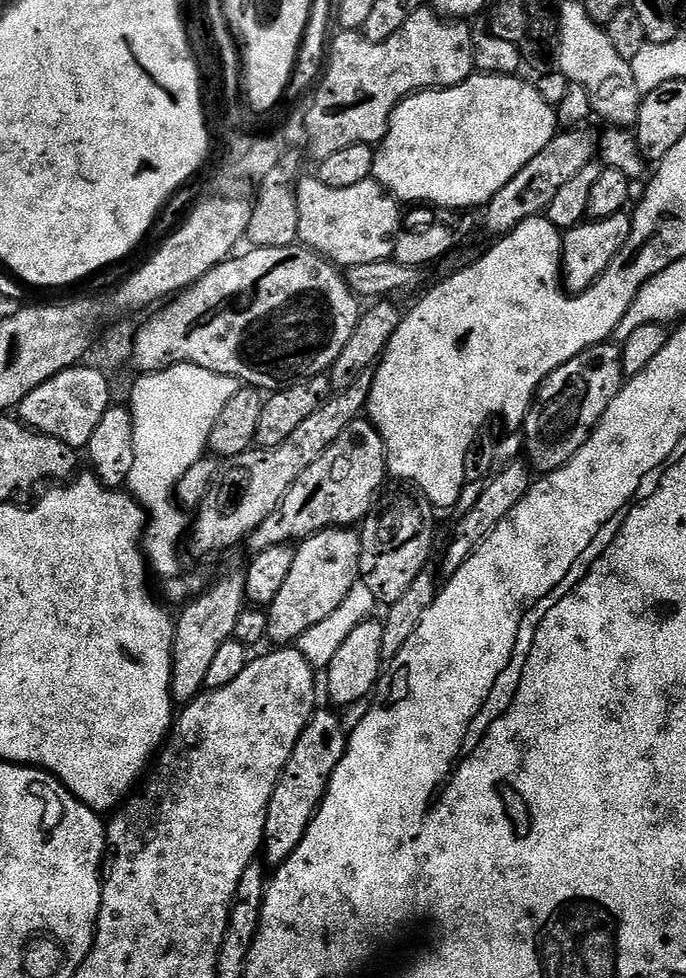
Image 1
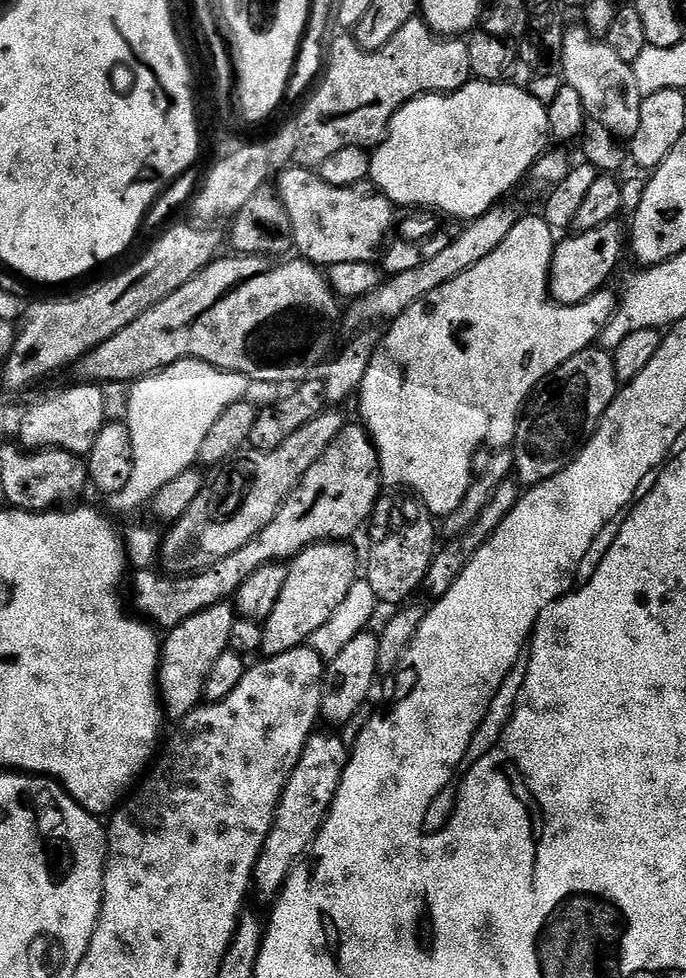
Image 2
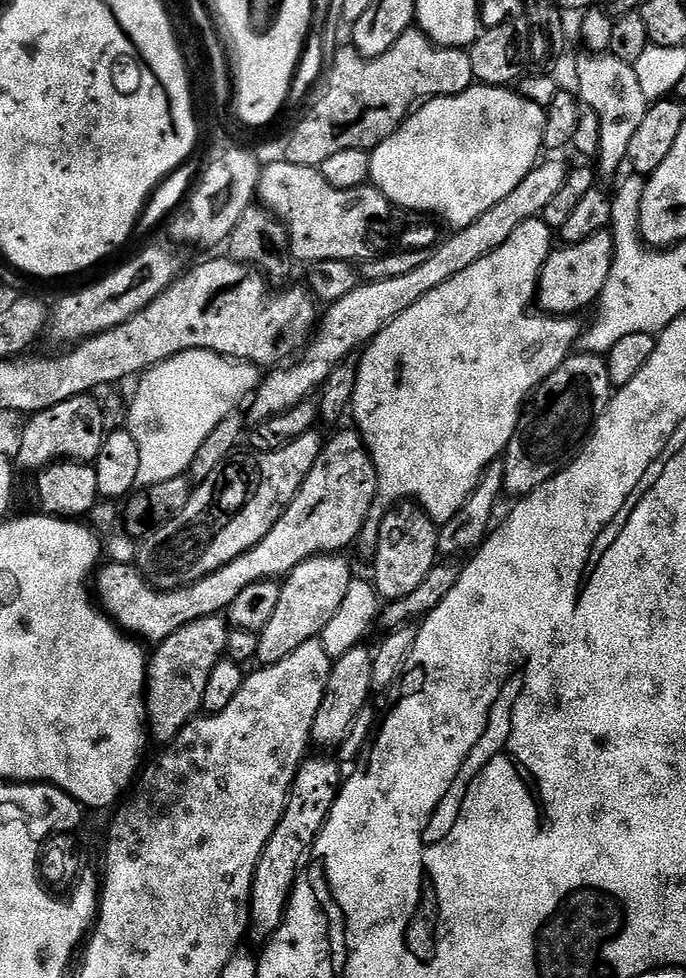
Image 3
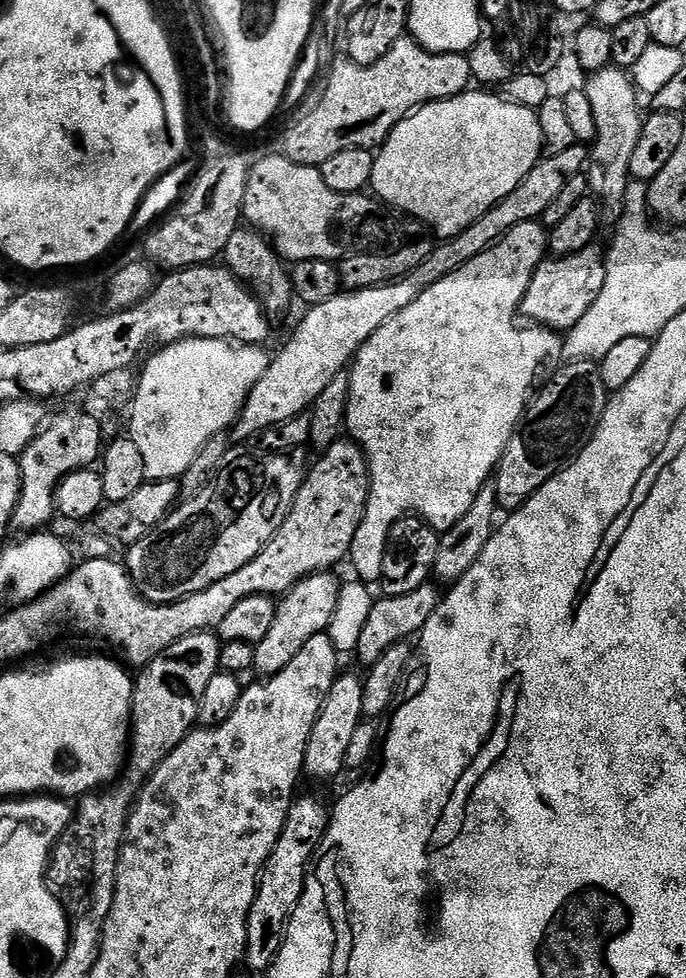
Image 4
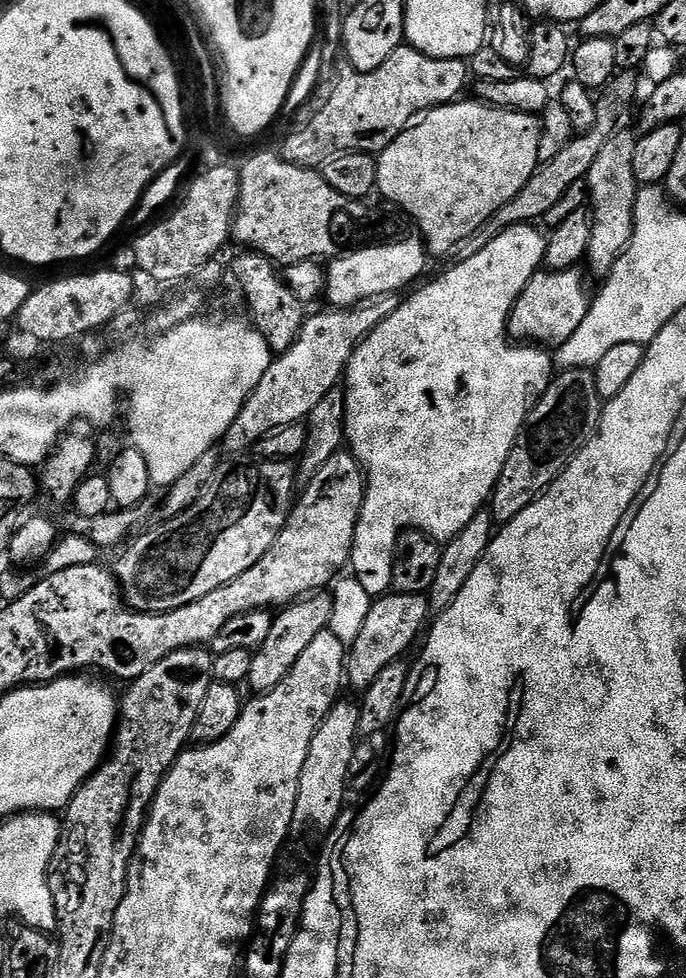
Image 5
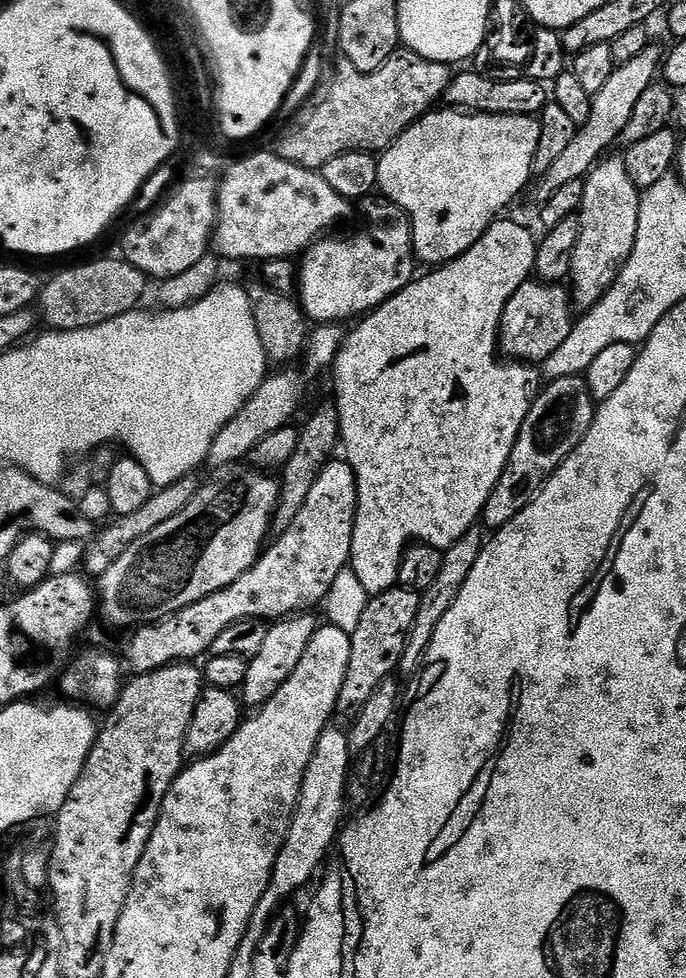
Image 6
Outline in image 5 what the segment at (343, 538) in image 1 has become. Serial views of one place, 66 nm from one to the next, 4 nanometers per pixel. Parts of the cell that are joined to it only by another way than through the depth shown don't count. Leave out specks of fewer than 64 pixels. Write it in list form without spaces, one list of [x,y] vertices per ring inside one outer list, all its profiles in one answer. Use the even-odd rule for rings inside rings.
[[[324,590],[311,593],[279,609],[272,617],[270,634],[266,642],[262,642],[262,646],[252,652],[252,665],[246,681],[247,687],[252,687],[253,693],[263,694],[274,686],[278,686],[278,682],[282,682],[282,678],[290,674],[294,662],[298,662],[302,650],[306,650],[306,646],[314,642],[314,637],[326,631],[331,613],[332,597]]]

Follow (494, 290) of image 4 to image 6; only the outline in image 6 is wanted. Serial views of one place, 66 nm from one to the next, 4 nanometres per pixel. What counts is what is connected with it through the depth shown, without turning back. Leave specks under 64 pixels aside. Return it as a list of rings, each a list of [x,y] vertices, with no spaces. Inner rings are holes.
[[[497,218],[482,234],[482,238],[478,238],[478,242],[470,250],[466,250],[466,254],[462,254],[457,260],[452,260],[449,264],[437,267],[429,276],[421,275],[419,278],[413,279],[412,283],[407,284],[405,288],[397,295],[391,296],[385,304],[380,304],[374,311],[367,313],[359,321],[360,324],[353,332],[349,331],[344,337],[344,344],[340,347],[340,353],[336,355],[336,363],[334,365],[334,373],[336,372],[336,397],[334,403],[338,410],[338,418],[340,419],[340,439],[339,443],[344,444],[343,455],[346,457],[349,466],[354,470],[356,475],[356,489],[358,490],[358,506],[356,507],[356,525],[354,526],[354,538],[352,539],[352,559],[350,561],[350,570],[354,574],[358,574],[358,582],[362,582],[362,586],[366,586],[369,594],[385,592],[391,588],[397,587],[398,570],[400,569],[400,560],[404,557],[404,552],[409,546],[415,542],[418,544],[429,544],[432,548],[445,549],[449,548],[454,542],[458,542],[458,538],[462,538],[462,534],[466,534],[470,529],[477,527],[478,521],[483,517],[484,507],[490,498],[490,494],[494,490],[494,486],[498,486],[498,478],[502,478],[502,470],[506,470],[506,462],[510,458],[510,454],[514,450],[514,442],[518,438],[518,434],[522,430],[522,422],[526,422],[526,414],[532,409],[532,401],[539,396],[542,391],[542,376],[533,365],[523,362],[503,362],[499,364],[496,361],[498,357],[498,333],[500,331],[500,319],[506,310],[506,302],[510,302],[510,298],[518,290],[518,286],[522,286],[533,275],[536,266],[536,245],[537,237],[532,237],[532,232],[528,228],[523,228],[516,220],[504,220],[505,218]]]

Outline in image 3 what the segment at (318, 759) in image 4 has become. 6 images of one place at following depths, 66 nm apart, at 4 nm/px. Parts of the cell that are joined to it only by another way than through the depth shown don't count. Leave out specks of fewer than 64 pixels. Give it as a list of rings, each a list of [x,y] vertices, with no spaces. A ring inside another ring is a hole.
[[[361,646],[342,654],[342,658],[332,661],[330,682],[326,682],[326,694],[322,698],[322,706],[318,706],[318,714],[314,714],[311,743],[317,749],[336,748],[348,740],[356,719],[364,712],[368,699],[374,696],[372,679],[374,666],[372,665],[372,652],[367,647]]]

